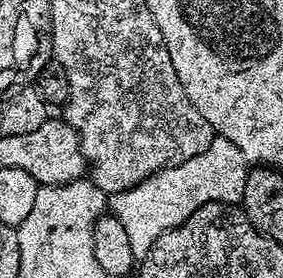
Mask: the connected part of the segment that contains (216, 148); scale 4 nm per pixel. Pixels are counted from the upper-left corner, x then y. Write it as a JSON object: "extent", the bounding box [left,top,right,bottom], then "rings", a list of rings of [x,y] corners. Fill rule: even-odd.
{"extent":[107,136,250,260],"rings":[[[215,136],[211,144],[199,152],[199,156],[191,156],[191,160],[183,160],[183,164],[163,168],[135,184],[135,188],[127,188],[112,195],[107,206],[119,224],[123,224],[134,259],[140,260],[147,256],[151,244],[155,244],[159,236],[183,224],[183,220],[187,220],[191,212],[203,208],[203,204],[240,203],[250,169],[250,163],[245,161],[243,152],[239,152],[231,140]]]}

